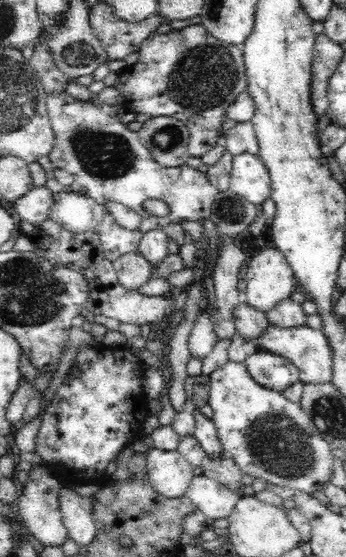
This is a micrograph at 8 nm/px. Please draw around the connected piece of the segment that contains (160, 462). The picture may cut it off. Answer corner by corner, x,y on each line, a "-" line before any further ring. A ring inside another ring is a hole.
150,446
146,453
148,480
154,486
154,490
170,499
184,496
195,477
195,468
178,451
161,451

